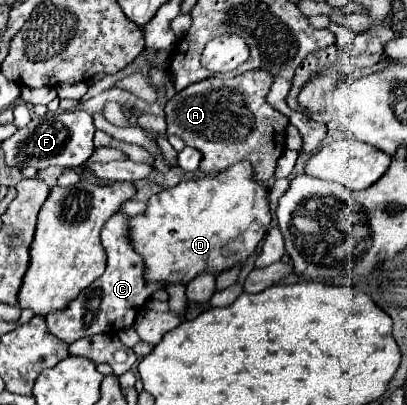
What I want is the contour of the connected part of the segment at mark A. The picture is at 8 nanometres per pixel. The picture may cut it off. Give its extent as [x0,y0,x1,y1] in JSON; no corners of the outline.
[165,69,289,181]

